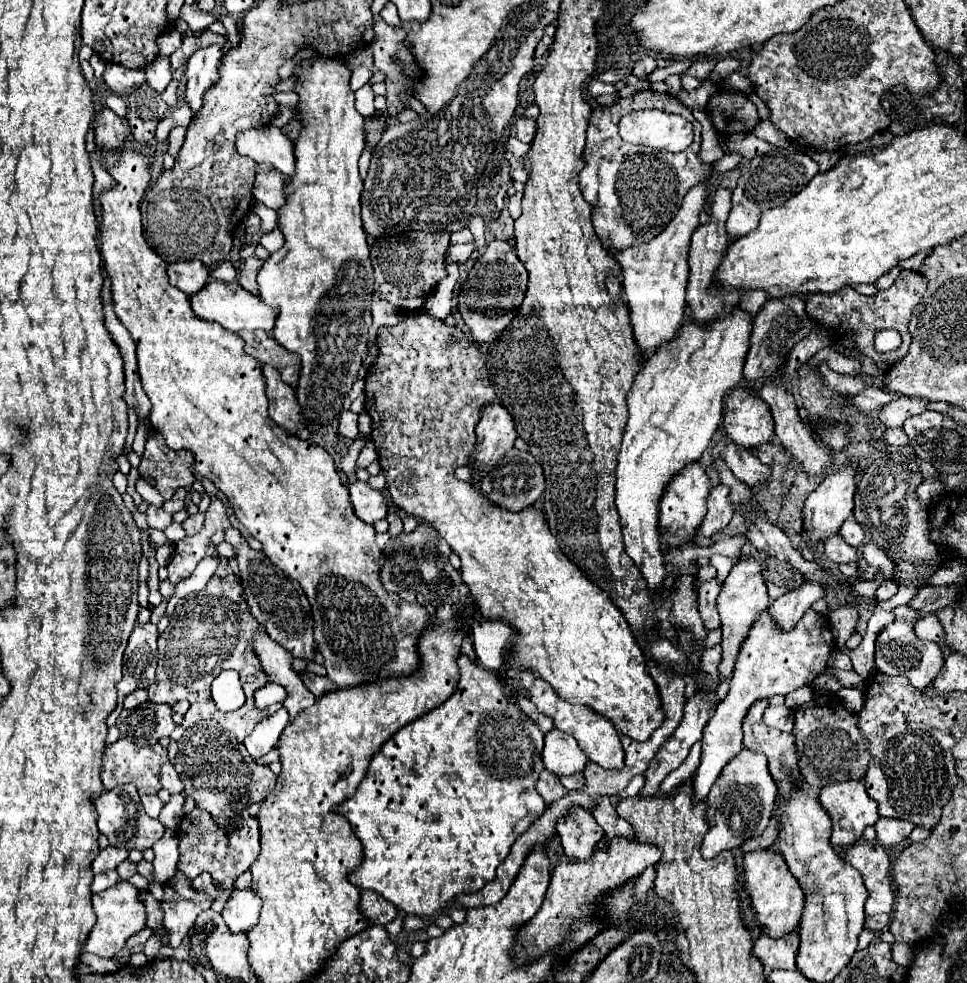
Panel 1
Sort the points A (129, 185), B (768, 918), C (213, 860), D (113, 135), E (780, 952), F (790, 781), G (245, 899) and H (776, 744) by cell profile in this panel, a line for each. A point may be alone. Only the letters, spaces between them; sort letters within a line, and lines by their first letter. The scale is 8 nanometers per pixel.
A
B
C
D
E
F H
G

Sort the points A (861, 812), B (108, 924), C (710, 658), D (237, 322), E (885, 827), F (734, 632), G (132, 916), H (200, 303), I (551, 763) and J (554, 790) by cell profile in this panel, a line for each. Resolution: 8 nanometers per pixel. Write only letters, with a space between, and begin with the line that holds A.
A
B G
C
D H
E
F
I
J

